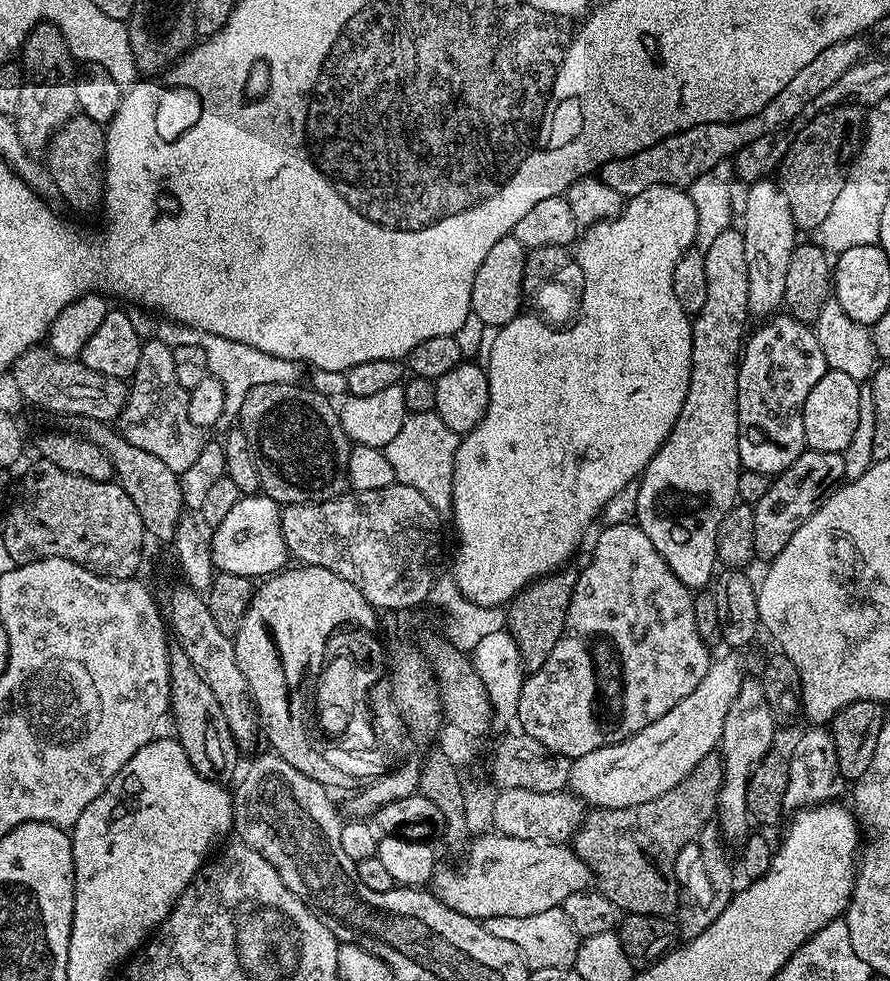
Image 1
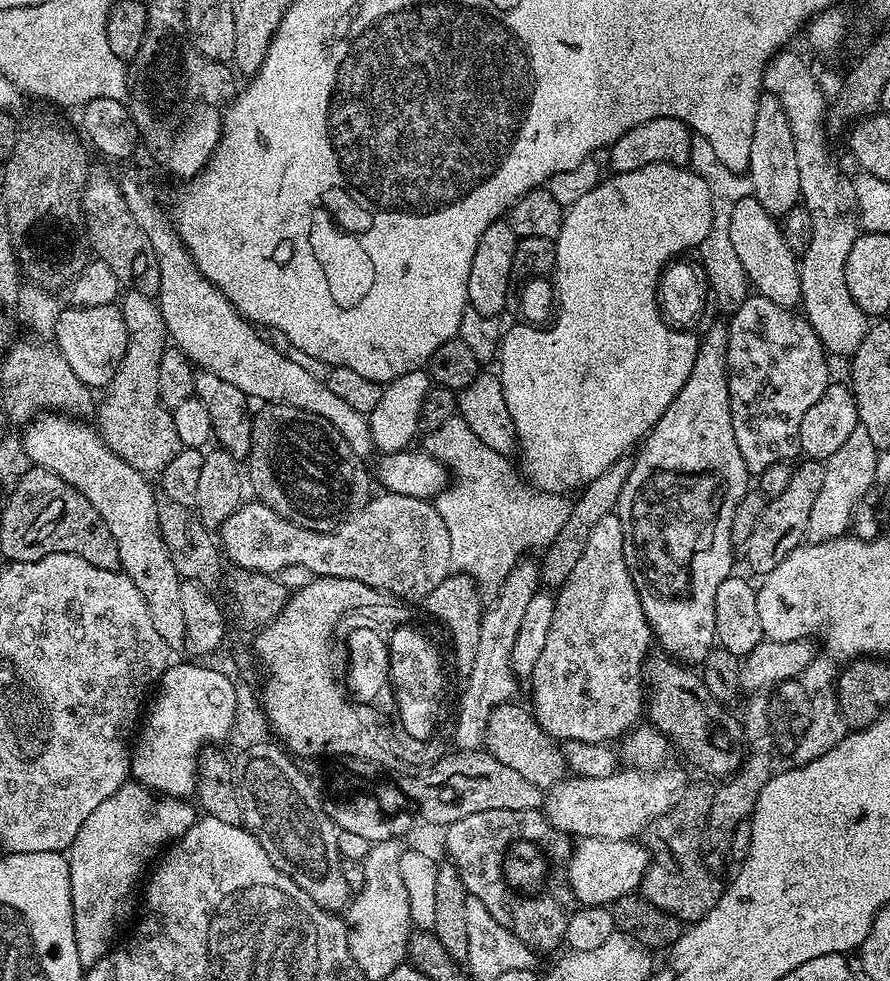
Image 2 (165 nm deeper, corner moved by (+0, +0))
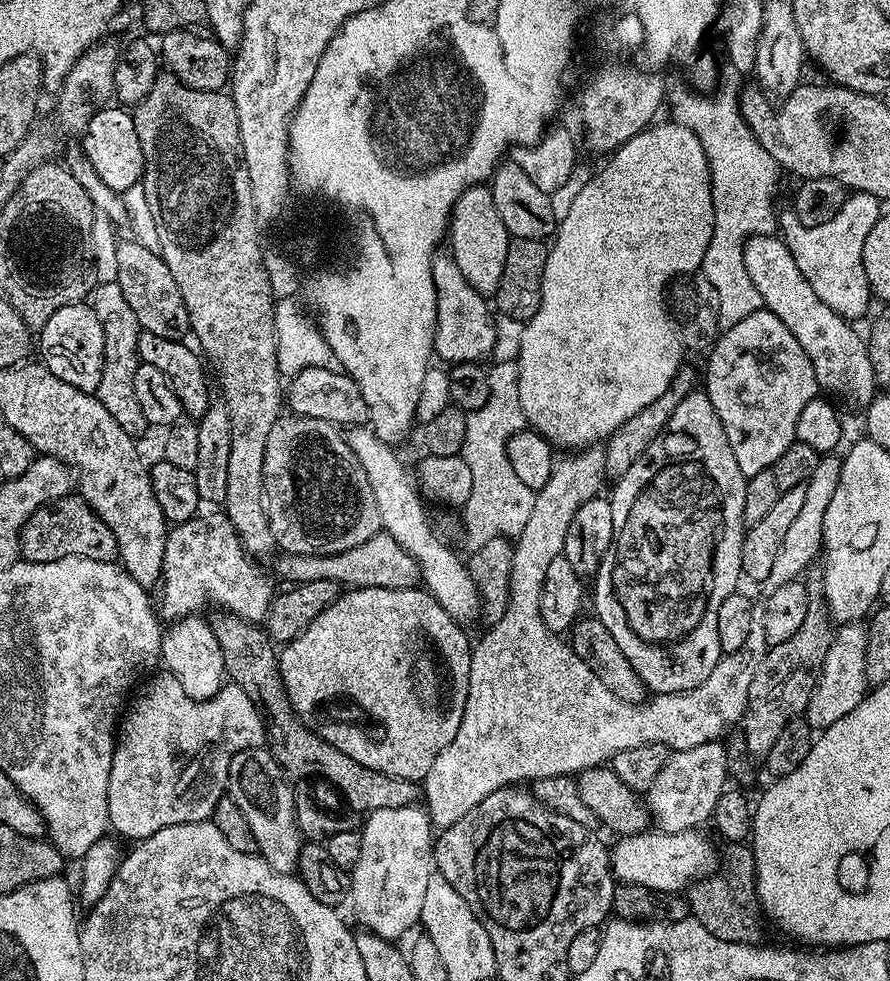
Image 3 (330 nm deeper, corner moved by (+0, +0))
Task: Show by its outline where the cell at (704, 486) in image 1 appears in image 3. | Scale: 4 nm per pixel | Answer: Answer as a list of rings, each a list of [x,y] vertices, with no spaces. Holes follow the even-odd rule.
[[[694,390],[674,406],[674,410],[668,419],[668,426],[663,432],[646,446],[646,450],[622,474],[616,481],[616,489],[610,492],[612,502],[612,541],[607,550],[604,551],[604,557],[600,559],[600,565],[596,575],[590,584],[590,604],[595,619],[610,630],[610,638],[622,650],[622,654],[630,662],[630,666],[638,674],[638,678],[644,683],[645,689],[649,693],[659,694],[662,692],[685,692],[691,688],[697,688],[702,682],[706,682],[710,670],[719,662],[722,655],[720,643],[718,642],[718,609],[721,608],[722,602],[730,598],[730,594],[737,591],[739,580],[742,580],[740,567],[742,566],[742,542],[746,525],[742,518],[742,502],[746,494],[744,485],[745,477],[742,470],[738,470],[738,462],[734,462],[734,454],[726,442],[726,434],[722,430],[722,422],[718,414],[714,414],[714,406],[710,406],[710,398],[707,392],[703,390]]]

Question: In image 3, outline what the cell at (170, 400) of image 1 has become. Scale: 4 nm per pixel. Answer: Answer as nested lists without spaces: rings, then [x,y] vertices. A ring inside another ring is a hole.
[[[97,283],[93,288],[90,303],[94,314],[98,314],[98,322],[102,322],[104,331],[104,365],[102,378],[98,382],[95,395],[110,410],[110,418],[122,426],[122,430],[139,434],[146,428],[142,406],[138,406],[138,397],[134,395],[134,374],[142,363],[138,354],[138,338],[142,331],[138,318],[134,318],[134,310],[130,310],[130,302],[126,302],[126,294],[122,294],[122,286],[118,283]]]

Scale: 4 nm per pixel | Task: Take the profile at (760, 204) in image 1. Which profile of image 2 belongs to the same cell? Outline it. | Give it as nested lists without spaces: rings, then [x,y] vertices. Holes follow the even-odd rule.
[[[775,94],[761,95],[758,114],[754,118],[754,142],[750,142],[750,166],[746,173],[752,182],[751,195],[774,217],[783,216],[801,203],[800,183],[798,182],[798,154],[794,154],[794,134],[790,134],[790,118],[782,110],[782,102]]]

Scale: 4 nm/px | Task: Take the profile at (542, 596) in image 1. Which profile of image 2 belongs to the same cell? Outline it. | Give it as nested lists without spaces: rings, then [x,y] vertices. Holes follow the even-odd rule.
[[[631,455],[621,456],[598,478],[594,478],[594,482],[590,482],[584,488],[579,489],[572,505],[570,518],[566,521],[566,526],[562,526],[562,530],[558,530],[558,538],[554,538],[554,542],[550,542],[550,546],[543,549],[544,561],[539,561],[538,564],[541,581],[549,589],[559,589],[560,585],[566,582],[566,578],[570,578],[570,570],[574,570],[578,558],[582,558],[582,550],[586,550],[586,542],[590,542],[590,534],[593,533],[596,523],[601,518],[606,518],[615,513],[616,503],[619,502],[622,494],[622,486],[626,486],[628,475],[632,469],[632,461]]]

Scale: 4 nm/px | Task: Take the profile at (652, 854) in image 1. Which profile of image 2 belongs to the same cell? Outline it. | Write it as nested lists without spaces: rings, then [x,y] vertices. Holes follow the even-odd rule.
[[[693,783],[684,791],[683,798],[666,815],[659,816],[646,829],[646,837],[648,836],[646,847],[650,863],[644,880],[639,886],[639,891],[647,900],[654,902],[654,906],[658,906],[658,910],[666,910],[670,915],[677,916],[682,922],[701,920],[715,906],[726,887],[725,881],[720,881],[704,865],[704,856],[700,853],[704,848],[704,840],[706,841],[710,802],[714,802],[713,785]]]

